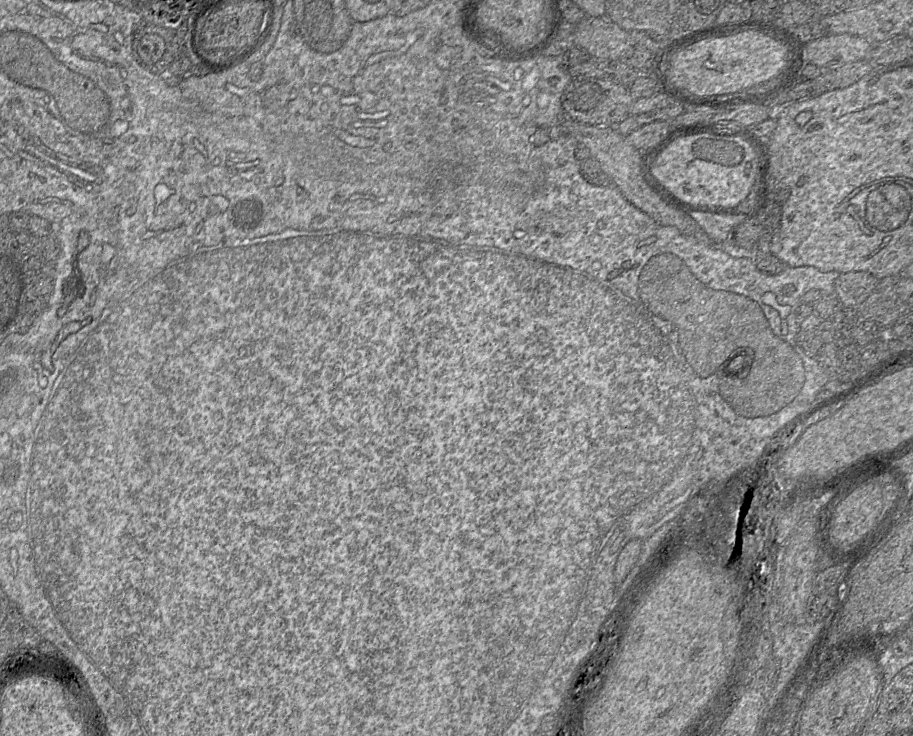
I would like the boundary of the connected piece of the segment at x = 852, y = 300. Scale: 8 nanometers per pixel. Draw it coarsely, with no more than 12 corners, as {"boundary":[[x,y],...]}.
{"boundary":[[864,271],[841,273],[834,295],[857,308],[879,279]]}

